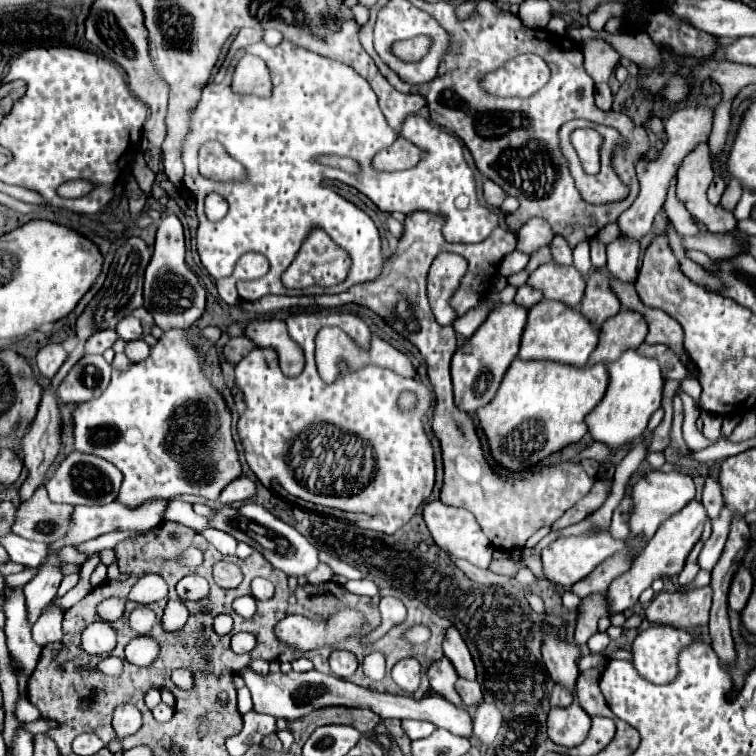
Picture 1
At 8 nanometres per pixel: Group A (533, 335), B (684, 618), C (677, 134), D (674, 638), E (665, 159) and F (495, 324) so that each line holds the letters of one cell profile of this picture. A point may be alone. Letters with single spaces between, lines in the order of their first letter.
A
B
C E
D
F

